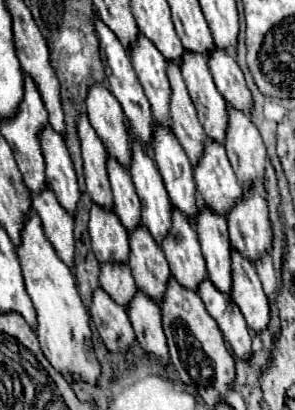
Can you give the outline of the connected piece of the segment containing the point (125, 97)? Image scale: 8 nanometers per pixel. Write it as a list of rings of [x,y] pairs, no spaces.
[[[97,21],[97,33],[101,39],[101,53],[103,53],[109,89],[117,97],[117,101],[121,103],[127,121],[131,121],[131,129],[135,129],[135,133],[139,133],[139,141],[143,141],[143,147],[151,149],[151,121],[155,121],[155,119],[151,113],[151,105],[147,105],[147,97],[143,93],[143,87],[139,85],[139,79],[135,77],[135,69],[131,65],[131,59],[129,59],[127,51],[123,49],[123,45],[119,43],[119,39],[115,37],[115,33],[105,23]]]

